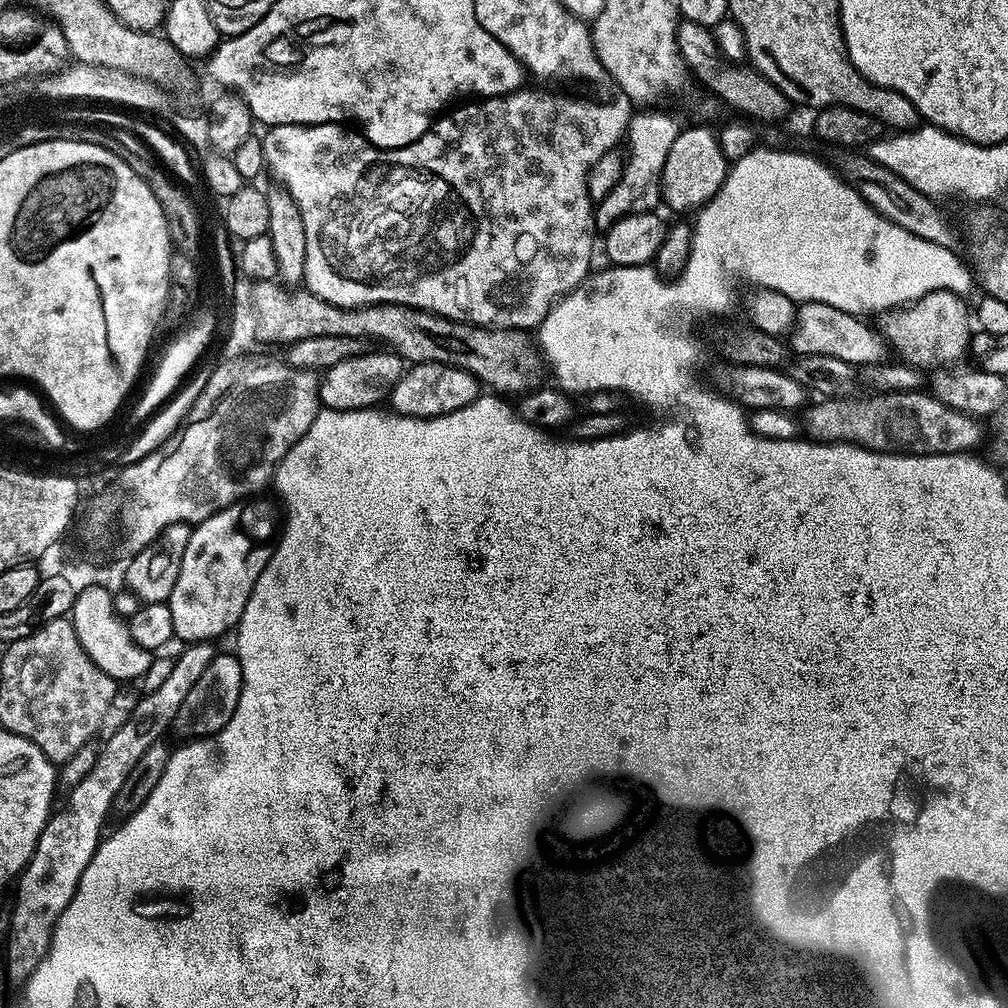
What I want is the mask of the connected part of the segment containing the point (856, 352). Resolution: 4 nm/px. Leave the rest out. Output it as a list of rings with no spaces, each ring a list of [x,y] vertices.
[[[822,302],[800,304],[794,325],[796,337],[790,340],[790,348],[800,356],[829,356],[854,365],[878,364],[887,357],[884,355],[890,351],[890,344],[868,324],[871,323],[867,319],[852,316],[849,312],[826,306]]]

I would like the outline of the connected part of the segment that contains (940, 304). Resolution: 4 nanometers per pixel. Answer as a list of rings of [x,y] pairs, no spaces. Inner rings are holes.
[[[931,292],[891,317],[891,345],[902,350],[905,356],[903,359],[909,365],[919,365],[928,370],[931,369],[931,364],[944,364],[947,360],[956,360],[969,351],[970,308],[960,300],[963,299],[955,292]]]

